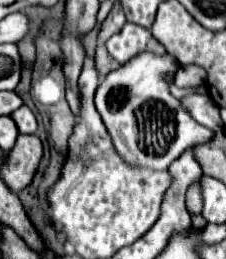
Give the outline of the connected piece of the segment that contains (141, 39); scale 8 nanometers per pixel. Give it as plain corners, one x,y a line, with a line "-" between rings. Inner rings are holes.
127,22
121,28
121,32
117,32
115,36
107,40
107,50
119,64
129,62
133,56
141,52
153,52
159,56
165,54
163,44
159,44
147,28
131,24
131,22

